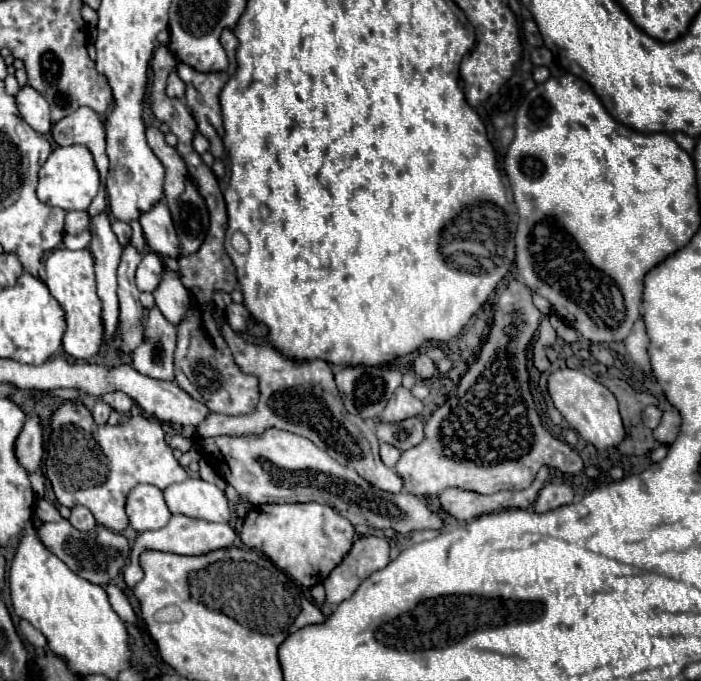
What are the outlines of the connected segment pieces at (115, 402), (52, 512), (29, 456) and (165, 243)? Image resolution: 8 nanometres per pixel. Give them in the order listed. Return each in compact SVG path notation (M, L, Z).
M110 392L110 394L102 396L102 400L106 404L110 404L116 412L124 412L124 414L130 412L130 408L134 406L134 400L128 394L124 394L124 392Z
M38 500L36 502L36 514L40 516L42 522L60 522L62 520L60 512L46 500Z
M30 416L18 438L14 444L14 454L18 458L18 462L28 470L28 472L36 472L40 468L40 460L42 460L42 428L36 416Z
M160 200L150 210L140 212L138 222L140 222L142 230L144 230L146 244L156 254L180 258L180 254L178 254L178 238L174 234L174 224L172 224L170 210L168 210L166 202Z

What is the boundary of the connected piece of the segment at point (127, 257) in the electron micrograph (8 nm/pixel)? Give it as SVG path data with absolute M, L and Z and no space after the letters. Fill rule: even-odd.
M132 242L124 248L122 262L118 266L118 298L120 298L120 350L130 354L138 342L142 342L142 322L146 320L146 310L142 308L138 296L138 288L134 286L134 270L142 254L132 246Z

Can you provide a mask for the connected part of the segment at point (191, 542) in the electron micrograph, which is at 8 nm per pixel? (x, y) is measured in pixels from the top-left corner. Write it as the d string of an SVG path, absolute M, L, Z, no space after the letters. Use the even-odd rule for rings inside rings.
M180 514L172 516L164 528L138 534L132 546L130 562L124 570L124 582L128 588L134 588L134 584L138 582L138 550L160 550L160 552L176 552L182 556L200 556L200 554L208 554L218 548L230 548L234 540L236 540L236 534L230 524L212 524L212 522L204 522L204 520L180 516Z

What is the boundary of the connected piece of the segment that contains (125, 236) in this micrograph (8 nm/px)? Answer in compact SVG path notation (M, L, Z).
M120 220L112 222L112 230L114 230L114 234L118 236L118 242L120 242L120 244L126 246L126 242L130 242L132 230L130 230L130 226L128 226L126 222L120 222Z

